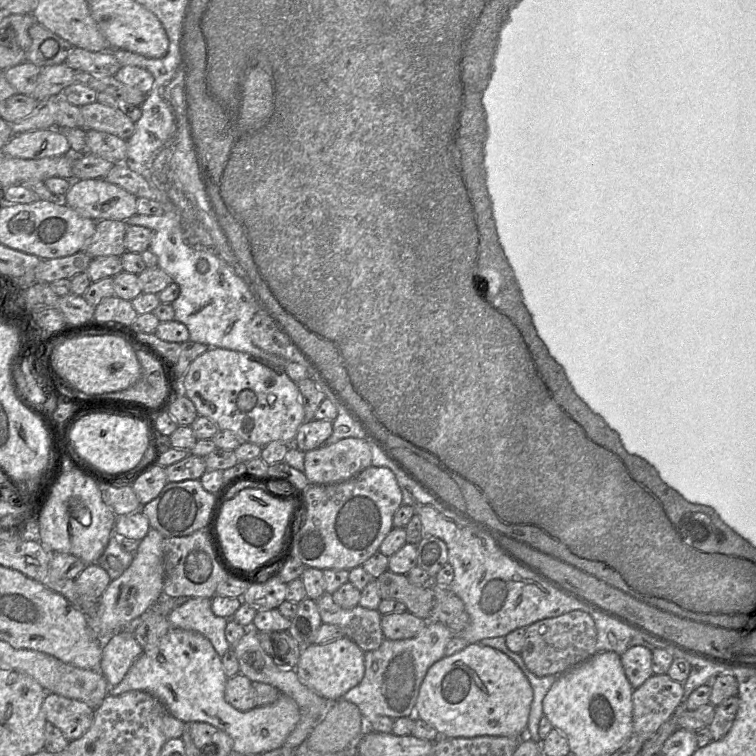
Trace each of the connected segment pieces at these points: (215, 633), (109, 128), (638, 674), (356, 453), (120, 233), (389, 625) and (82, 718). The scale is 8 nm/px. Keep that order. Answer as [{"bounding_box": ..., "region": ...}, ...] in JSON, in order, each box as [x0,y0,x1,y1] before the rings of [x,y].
[{"bounding_box":[168,597,230,657],"region":[[[205,597],[174,598],[175,609],[168,617],[171,628],[193,630],[205,636],[220,657],[229,649],[230,644],[225,637],[228,619],[216,616],[211,609],[211,599]]]},{"bounding_box":[81,101,136,140],"region":[[[96,101],[81,108],[82,127],[115,135],[128,140],[135,132],[136,123],[127,115],[113,107]]]},{"bounding_box":[620,646,654,689],"region":[[[643,646],[630,647],[620,656],[624,673],[633,689],[641,686],[654,673],[652,651]]]},{"bounding_box":[304,438,372,484],"region":[[[343,438],[304,453],[304,473],[310,484],[334,484],[372,466],[372,453],[364,439]]]},{"bounding_box":[84,221,127,258],"region":[[[96,221],[95,233],[88,240],[84,252],[92,258],[121,257],[126,252],[125,234],[127,226],[126,221]]]},{"bounding_box":[381,611,427,640],"region":[[[409,611],[392,612],[381,617],[381,628],[385,639],[402,640],[417,636],[427,621]]]},{"bounding_box":[43,693,95,741],"region":[[[47,693],[43,702],[43,713],[68,741],[81,738],[94,721],[95,709],[82,701]]]}]

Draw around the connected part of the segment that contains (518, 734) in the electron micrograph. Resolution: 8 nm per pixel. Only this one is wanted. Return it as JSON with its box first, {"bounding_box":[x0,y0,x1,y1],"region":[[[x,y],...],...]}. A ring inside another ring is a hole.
{"bounding_box":[414,643,532,738],"region":[[[470,643],[460,652],[443,657],[429,668],[419,690],[414,717],[433,726],[439,733],[439,738],[524,738],[532,701],[532,687],[512,659],[495,648]]]}

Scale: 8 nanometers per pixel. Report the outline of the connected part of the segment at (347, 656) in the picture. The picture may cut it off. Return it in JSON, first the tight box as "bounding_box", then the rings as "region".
{"bounding_box":[295,636,365,702],"region":[[[346,636],[328,643],[312,643],[302,648],[295,671],[298,678],[307,687],[329,702],[336,702],[363,679],[365,673],[364,654],[365,652]]]}

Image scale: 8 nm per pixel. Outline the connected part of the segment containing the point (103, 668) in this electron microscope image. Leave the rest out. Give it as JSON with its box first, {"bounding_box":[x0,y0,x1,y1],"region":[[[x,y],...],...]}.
{"bounding_box":[99,630,143,687],"region":[[[131,630],[115,634],[103,646],[99,671],[110,687],[117,686],[125,677],[133,662],[143,653]]]}

